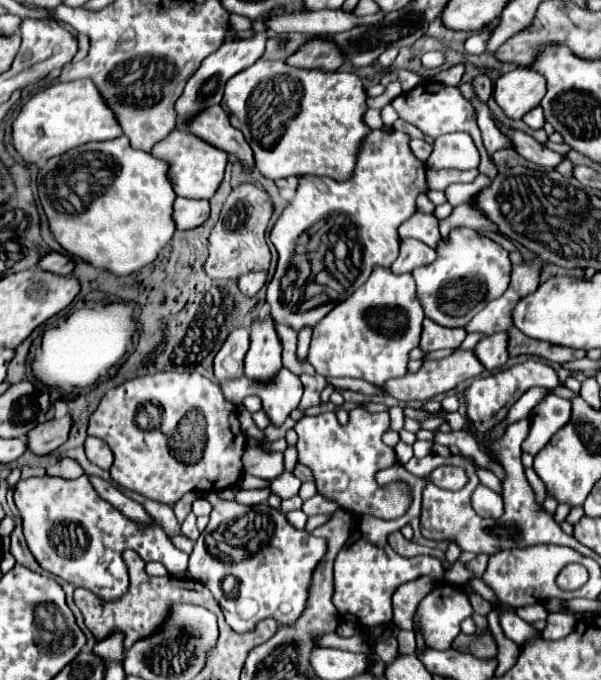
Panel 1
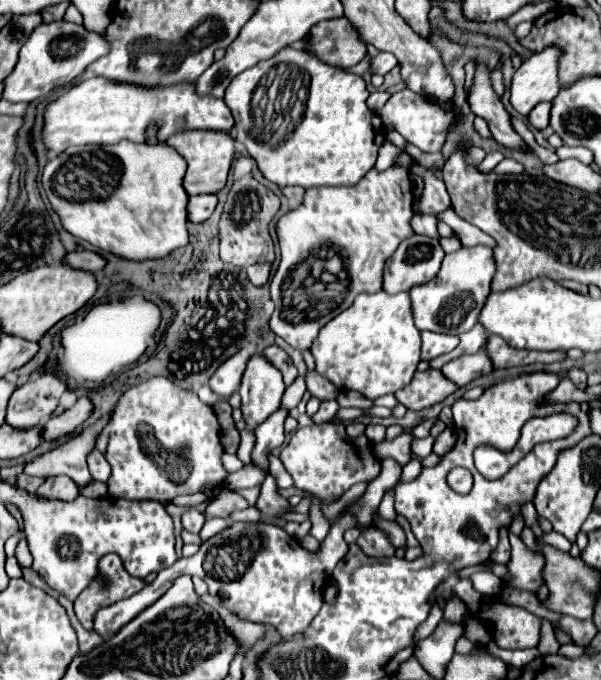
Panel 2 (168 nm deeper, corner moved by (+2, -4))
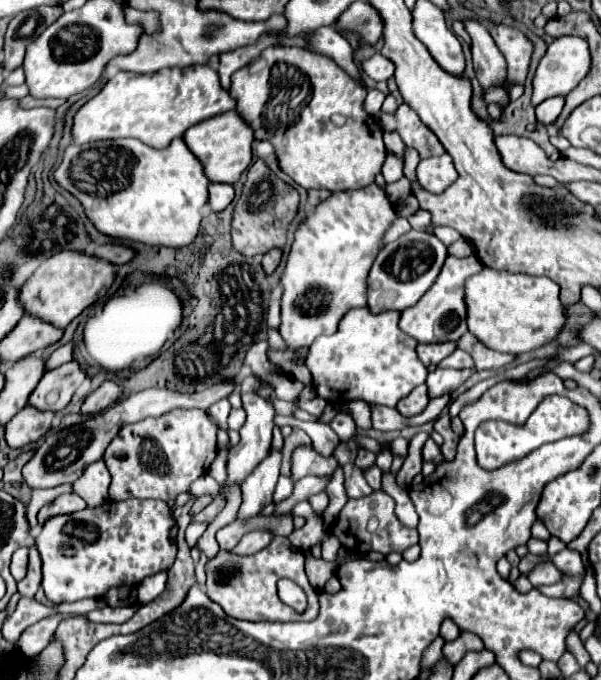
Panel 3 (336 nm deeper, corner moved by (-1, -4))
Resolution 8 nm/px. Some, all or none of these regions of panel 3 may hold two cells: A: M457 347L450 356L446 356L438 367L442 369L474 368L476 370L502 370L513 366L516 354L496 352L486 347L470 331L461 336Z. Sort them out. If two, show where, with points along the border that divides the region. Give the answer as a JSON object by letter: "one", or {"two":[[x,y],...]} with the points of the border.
{"A":{"two":[[458,349],[463,349],[470,355],[474,367]]}}

